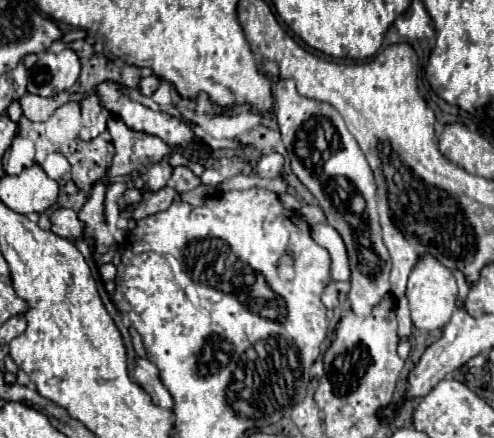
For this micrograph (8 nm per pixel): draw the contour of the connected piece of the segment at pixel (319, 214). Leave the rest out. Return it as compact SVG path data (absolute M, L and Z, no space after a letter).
M304 204L302 210L300 210L302 218L312 226L312 224L318 224L318 222L326 222L326 216L324 216L324 210L320 206L310 206L310 204Z

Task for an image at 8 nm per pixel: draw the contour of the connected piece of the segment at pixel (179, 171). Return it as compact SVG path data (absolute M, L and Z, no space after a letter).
M176 166L172 174L172 186L178 194L182 194L186 190L194 190L196 186L200 186L200 178L194 176L188 166Z

